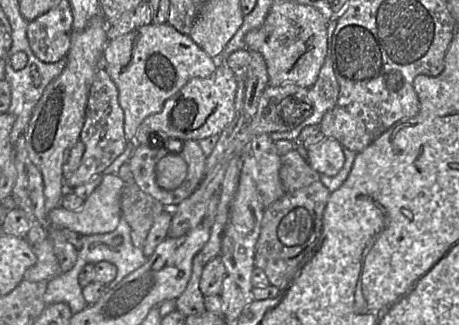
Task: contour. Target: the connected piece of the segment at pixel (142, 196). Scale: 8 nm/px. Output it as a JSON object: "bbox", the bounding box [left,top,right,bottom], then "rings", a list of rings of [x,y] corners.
{"bbox":[117,163,168,249],"rings":[[[127,163],[120,166],[117,175],[124,182],[120,195],[122,219],[131,228],[133,245],[142,249],[154,221],[168,209],[138,187]]]}

